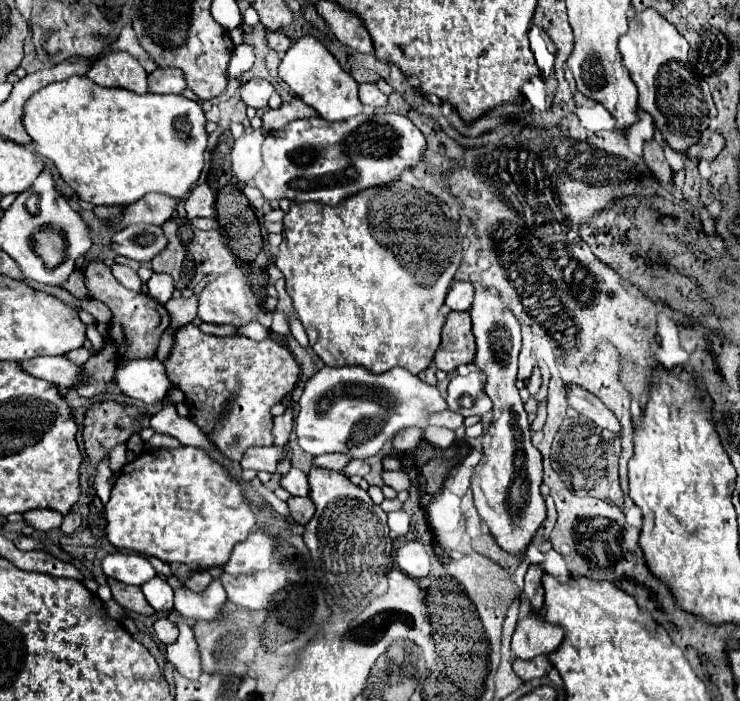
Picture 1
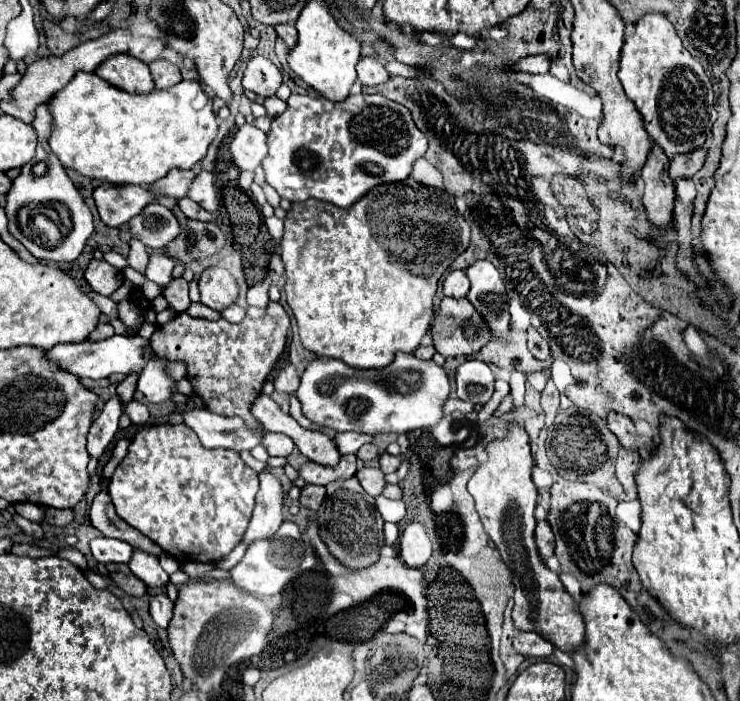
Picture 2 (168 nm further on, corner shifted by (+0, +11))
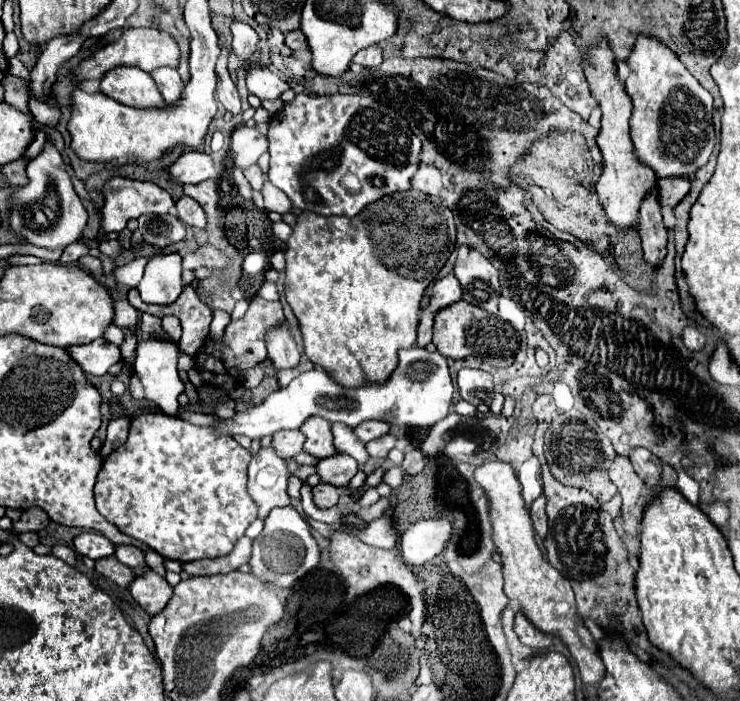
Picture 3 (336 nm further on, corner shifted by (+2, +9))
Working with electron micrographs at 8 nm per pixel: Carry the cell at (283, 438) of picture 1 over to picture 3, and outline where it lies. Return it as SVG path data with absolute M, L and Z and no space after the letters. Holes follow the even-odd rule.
M286 323L266 335L266 345L268 345L268 359L272 361L278 373L286 369L294 369L298 365L300 351L294 339L290 337Z

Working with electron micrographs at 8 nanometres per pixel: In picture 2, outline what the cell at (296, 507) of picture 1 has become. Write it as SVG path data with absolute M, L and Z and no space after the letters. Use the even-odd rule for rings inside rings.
M306 485L300 495L300 503L308 509L318 509L326 497L326 487L316 487L316 485Z

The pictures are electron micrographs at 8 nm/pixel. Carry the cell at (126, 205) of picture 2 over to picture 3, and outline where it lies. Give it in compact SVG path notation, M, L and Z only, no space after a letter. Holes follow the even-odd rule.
M112 177L106 181L104 189L104 207L102 207L102 225L100 231L102 233L110 233L110 231L122 231L126 227L126 223L130 219L138 219L144 213L168 213L170 207L174 205L172 197L168 191L164 191L162 187L158 187L156 183L150 181L134 181L134 179L126 179L126 177Z

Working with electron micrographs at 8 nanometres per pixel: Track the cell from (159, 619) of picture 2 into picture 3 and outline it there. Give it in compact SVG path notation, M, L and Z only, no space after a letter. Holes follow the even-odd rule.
M146 571L144 575L138 575L134 579L134 583L130 585L130 593L148 615L158 615L170 601L172 587L158 573Z

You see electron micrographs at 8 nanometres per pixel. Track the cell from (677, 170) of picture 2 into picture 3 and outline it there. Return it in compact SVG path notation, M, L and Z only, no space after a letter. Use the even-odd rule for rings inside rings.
M670 177L658 181L658 195L662 205L676 205L682 197L690 191L690 179L688 177Z

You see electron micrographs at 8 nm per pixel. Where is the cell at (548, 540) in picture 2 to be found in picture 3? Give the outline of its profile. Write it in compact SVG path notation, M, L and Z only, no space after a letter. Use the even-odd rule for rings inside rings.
M540 495L532 505L530 505L530 517L532 517L532 523L534 523L534 529L536 529L536 537L538 539L546 539L548 535L548 527L546 527L546 499L544 495Z

